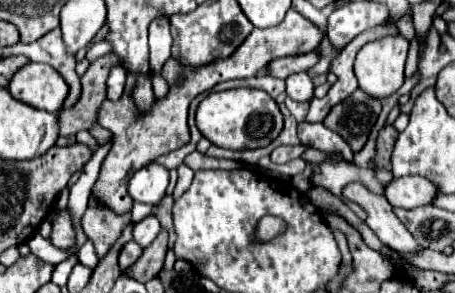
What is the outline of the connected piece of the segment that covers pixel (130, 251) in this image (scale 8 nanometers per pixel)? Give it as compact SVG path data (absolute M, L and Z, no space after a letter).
M132 240L132 242L128 242L128 244L126 244L126 248L122 248L120 268L122 268L122 270L130 268L130 266L140 258L140 254L142 254L142 248L140 248L138 244L134 244L134 240Z

